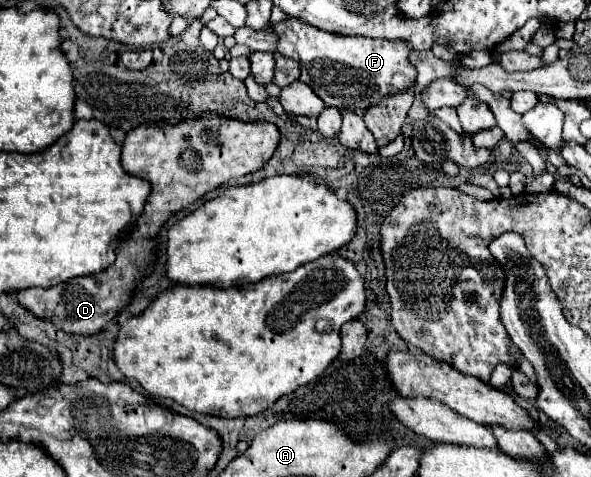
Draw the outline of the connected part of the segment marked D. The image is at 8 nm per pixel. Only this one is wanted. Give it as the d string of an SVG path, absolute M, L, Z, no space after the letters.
M200 113L200 117L192 115L176 125L160 121L160 123L144 123L144 125L134 127L122 143L122 167L132 175L146 177L152 183L152 193L146 201L144 215L136 221L134 229L116 247L116 255L118 255L116 261L112 263L112 267L104 269L98 275L76 277L76 279L70 279L66 283L60 283L60 285L54 285L48 289L40 289L40 287L22 289L18 293L20 305L26 307L28 311L32 311L36 317L48 319L58 329L72 333L72 335L96 335L96 333L104 331L106 325L130 303L132 291L146 277L144 267L148 263L152 263L156 257L156 237L158 237L162 225L172 215L176 215L180 209L192 205L194 201L198 201L206 193L214 191L228 179L236 179L236 177L262 169L268 163L268 159L274 155L274 151L278 149L278 143L280 143L280 131L276 125L272 125L268 121L248 121L246 123L246 121L224 117L220 113Z

